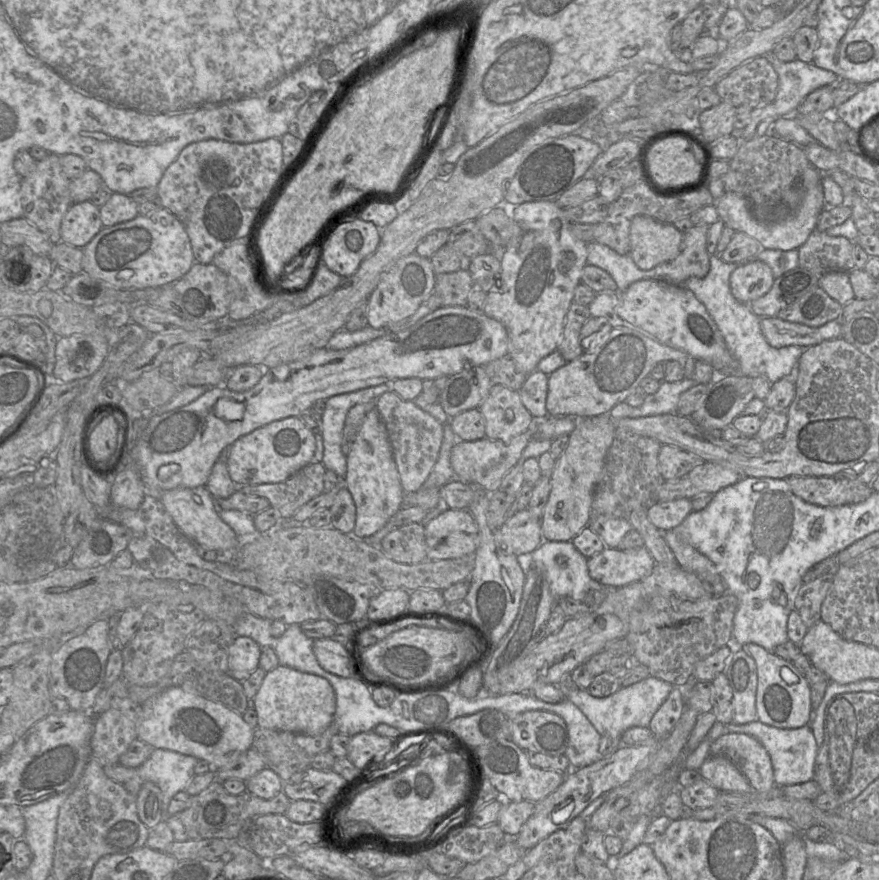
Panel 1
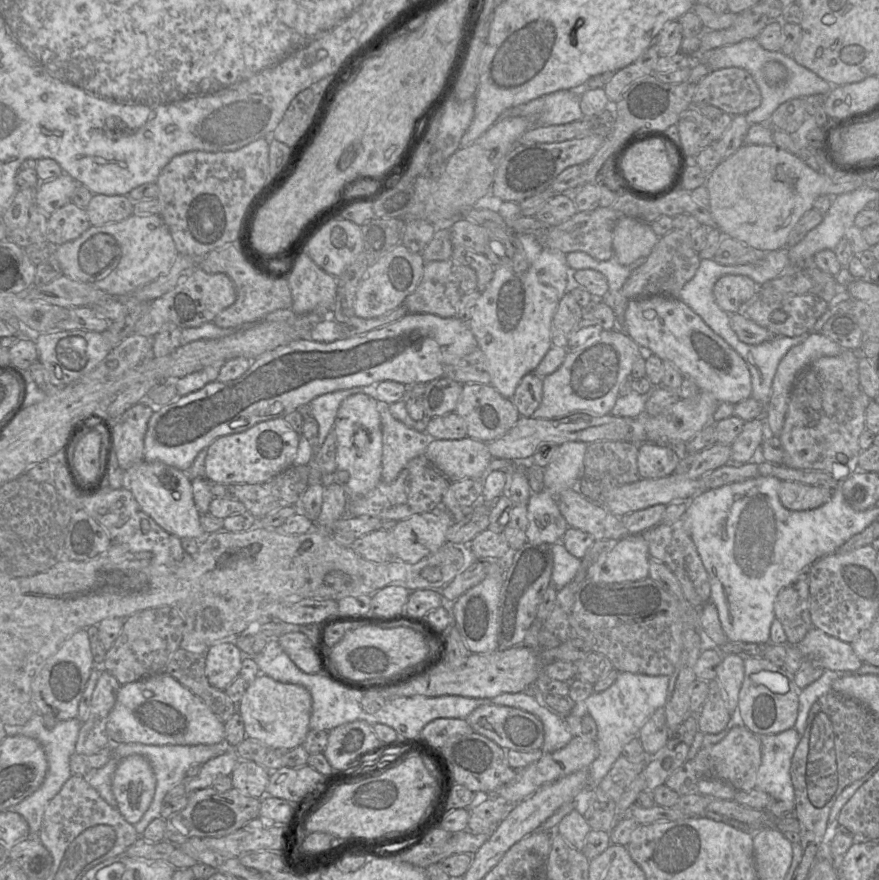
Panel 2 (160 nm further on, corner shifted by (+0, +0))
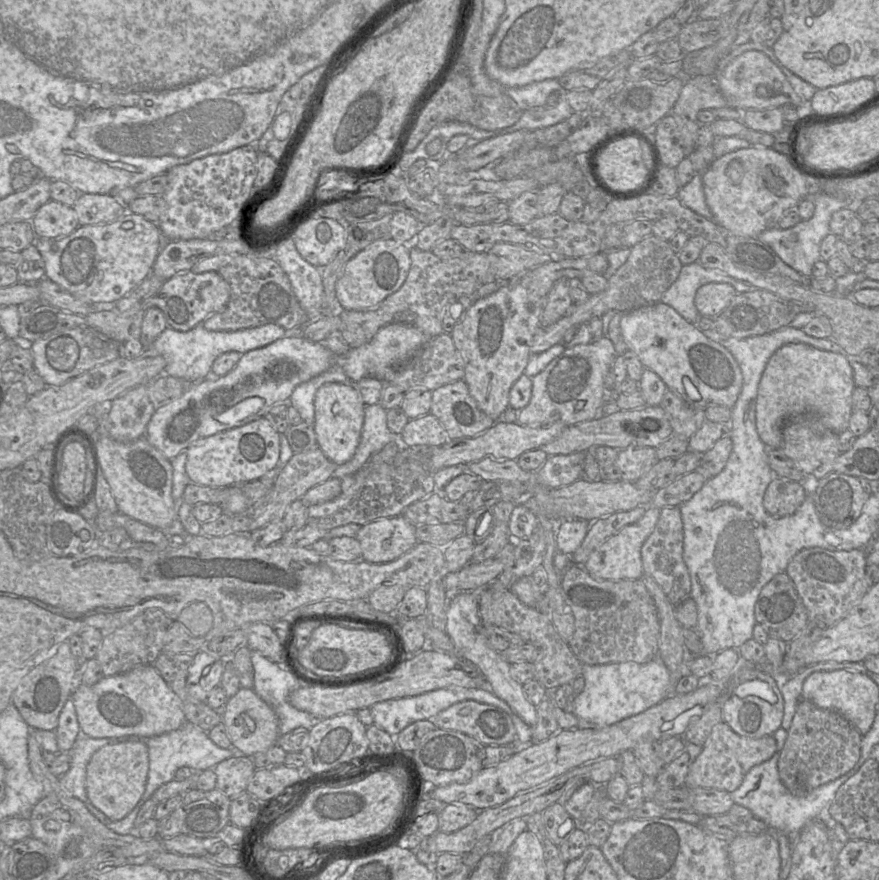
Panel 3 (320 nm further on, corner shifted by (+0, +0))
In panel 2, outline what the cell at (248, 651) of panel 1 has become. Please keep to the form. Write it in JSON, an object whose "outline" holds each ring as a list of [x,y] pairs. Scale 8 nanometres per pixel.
{"outline":[[[234,642],[211,645],[205,654],[205,674],[211,686],[224,690],[239,676],[243,653]]]}

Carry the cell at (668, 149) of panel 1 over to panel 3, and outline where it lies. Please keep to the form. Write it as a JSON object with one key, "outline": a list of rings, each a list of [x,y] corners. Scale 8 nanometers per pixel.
{"outline":[[[627,137],[597,150],[590,158],[590,167],[596,179],[612,191],[637,188],[646,175],[641,156],[641,143]]]}

